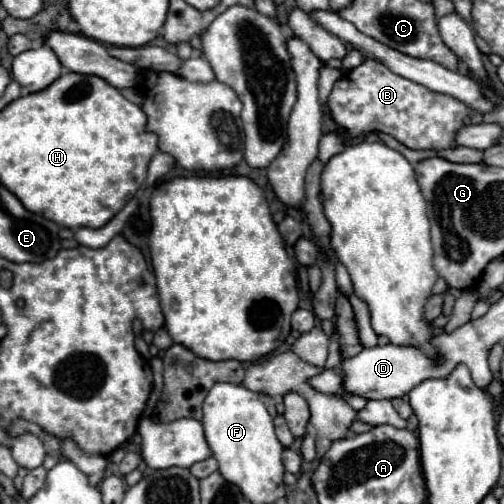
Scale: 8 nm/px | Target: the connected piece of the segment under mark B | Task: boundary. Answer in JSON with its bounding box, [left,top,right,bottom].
[319,59,469,165]

